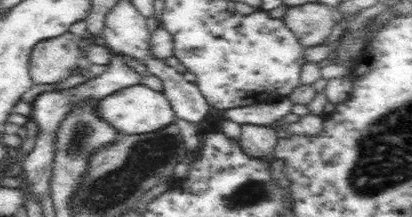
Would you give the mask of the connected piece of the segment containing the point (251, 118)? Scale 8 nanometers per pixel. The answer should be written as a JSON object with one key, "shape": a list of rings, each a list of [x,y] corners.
{"shape":[[[288,98],[275,100],[273,103],[259,103],[257,106],[241,106],[223,110],[223,120],[231,120],[237,124],[255,124],[267,126],[273,119],[291,113],[293,101]]]}

